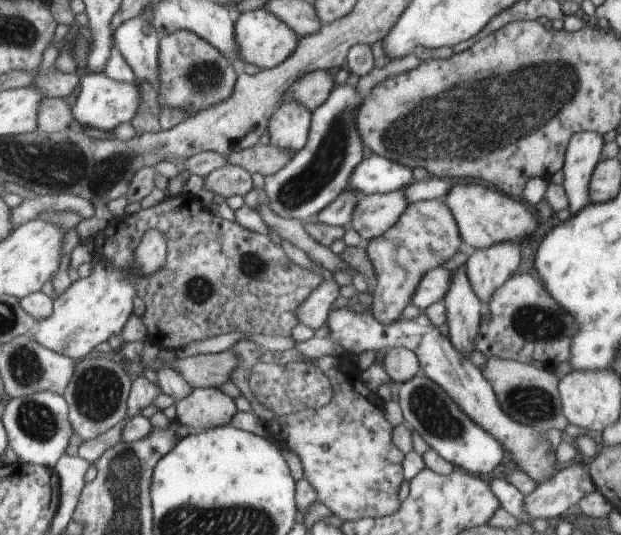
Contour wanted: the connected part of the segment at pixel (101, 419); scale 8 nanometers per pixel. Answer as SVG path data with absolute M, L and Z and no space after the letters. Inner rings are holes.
M98 353L77 362L63 396L68 406L68 418L82 442L98 438L98 434L103 434L125 418L130 388L131 382L122 370L118 357Z

